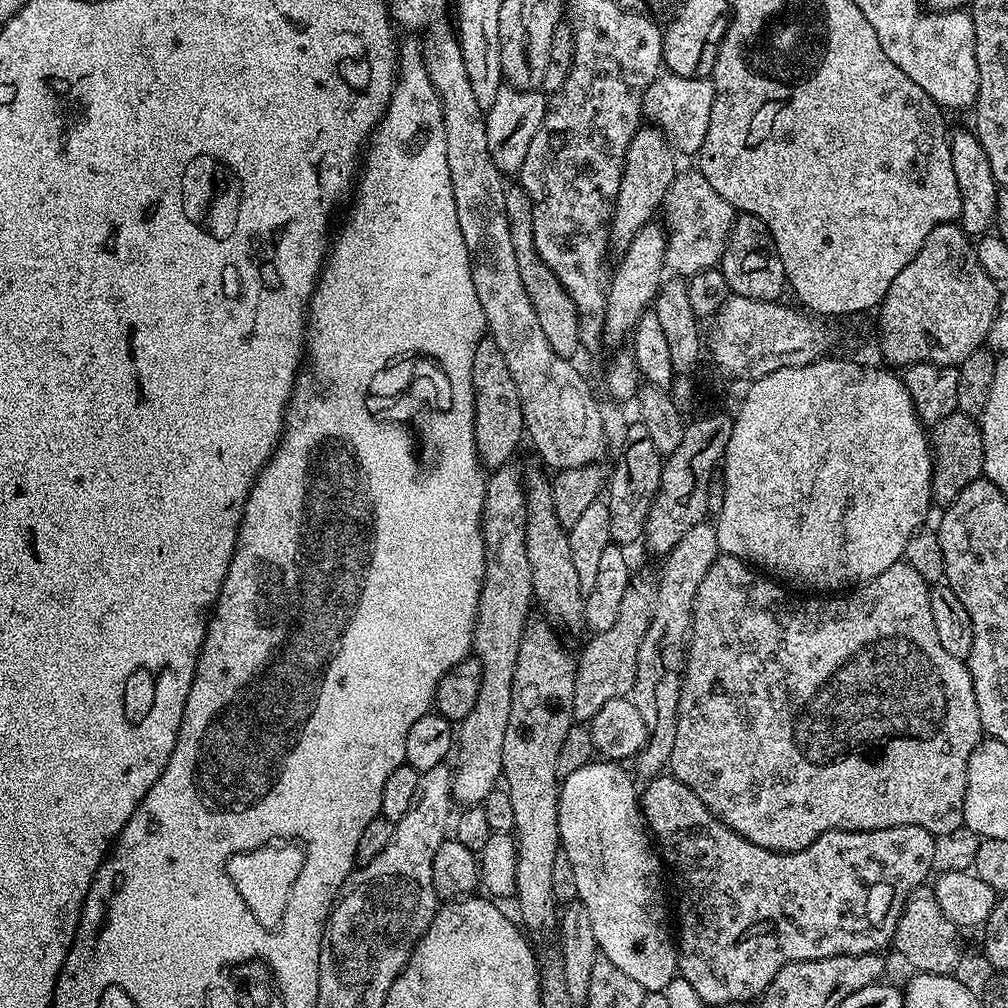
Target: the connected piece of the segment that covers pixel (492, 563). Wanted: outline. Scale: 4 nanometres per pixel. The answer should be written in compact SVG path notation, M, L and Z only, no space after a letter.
M513 466L497 468L487 477L488 489L484 499L484 585L480 591L480 605L476 611L476 629L472 635L472 647L475 659L482 666L482 690L478 690L478 702L474 702L474 710L459 721L454 740L458 745L452 774L452 799L460 806L483 805L486 794L490 794L501 783L504 767L502 766L502 742L506 738L506 730L510 722L510 706L512 705L512 687L514 686L514 666L518 662L518 646L522 642L522 634L528 625L530 613L534 608L532 590L532 567L527 554L526 544L526 498L525 481L522 472Z

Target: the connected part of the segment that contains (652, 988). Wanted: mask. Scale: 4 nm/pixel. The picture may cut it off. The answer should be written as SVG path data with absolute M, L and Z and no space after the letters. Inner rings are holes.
M593 762L582 766L582 770L574 770L574 774L563 777L562 783L560 785L560 801L558 802L558 822L560 823L560 847L562 849L562 854L565 859L568 859L570 866L574 866L574 882L578 882L578 898L586 906L586 910L590 910L590 926L594 926L594 938L596 939L596 947L598 949L599 955L604 956L610 962L614 962L614 966L618 966L618 970L623 970L623 972L629 976L629 978L634 978L634 982L638 982L638 986L644 988L645 993L650 992L664 992L667 989L667 984L677 979L678 976L678 944L674 939L674 932L668 929L668 912L670 916L670 908L664 905L664 880L660 877L660 868L662 872L662 860L659 855L654 851L653 841L650 839L650 833L648 831L647 824L644 823L644 813L640 806L640 796L638 795L638 788L632 785L632 780L623 772L621 765L616 762Z

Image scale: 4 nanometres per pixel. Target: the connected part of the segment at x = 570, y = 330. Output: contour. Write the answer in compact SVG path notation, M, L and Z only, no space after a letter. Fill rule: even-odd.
M519 186L509 187L505 191L508 225L510 226L510 242L514 242L514 258L518 262L518 274L522 274L522 286L526 286L526 294L530 294L530 302L534 306L534 314L538 314L538 322L542 322L542 330L552 343L552 349L565 358L575 357L576 351L581 351L580 316L576 312L570 294L558 282L558 278L542 262L538 250L534 246L532 233L532 199Z

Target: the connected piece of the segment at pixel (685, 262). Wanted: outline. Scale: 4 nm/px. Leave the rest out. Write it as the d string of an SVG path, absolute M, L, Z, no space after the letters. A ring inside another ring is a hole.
M699 170L677 171L672 185L664 195L663 216L668 238L664 262L671 271L672 268L676 271L673 273L689 277L703 268L719 265L724 247L728 244L728 233L732 231L734 209L726 202L726 198L722 198L722 194L718 194L718 190L714 190L714 186L710 186L710 182L706 182Z

